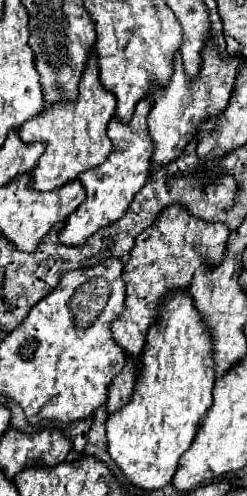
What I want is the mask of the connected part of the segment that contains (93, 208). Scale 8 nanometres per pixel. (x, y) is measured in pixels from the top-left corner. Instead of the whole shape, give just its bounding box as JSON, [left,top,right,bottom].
[60,98,154,246]

